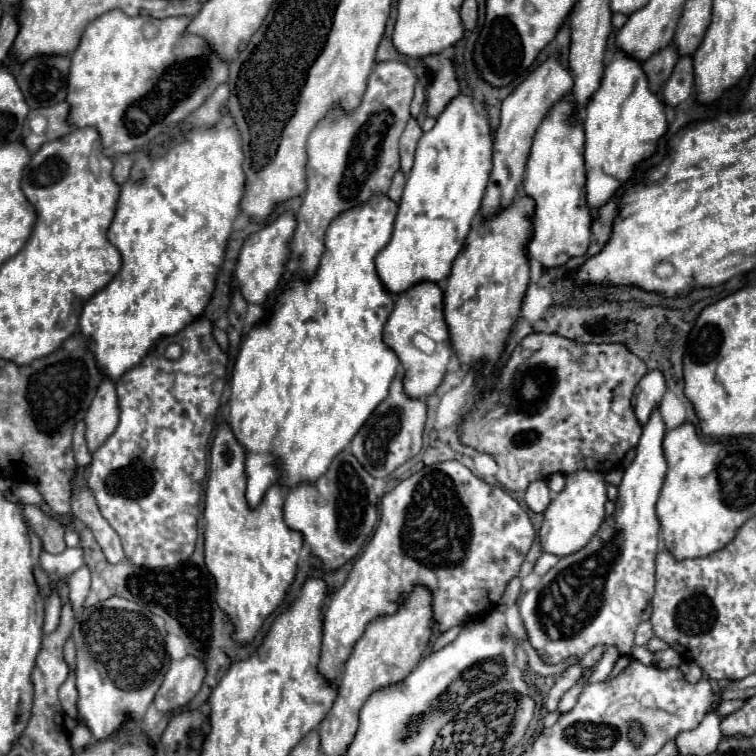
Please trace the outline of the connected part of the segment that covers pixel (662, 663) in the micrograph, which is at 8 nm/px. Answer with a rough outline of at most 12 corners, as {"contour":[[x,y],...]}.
{"contour":[[673,649],[655,653],[661,669],[681,665],[681,655]]}

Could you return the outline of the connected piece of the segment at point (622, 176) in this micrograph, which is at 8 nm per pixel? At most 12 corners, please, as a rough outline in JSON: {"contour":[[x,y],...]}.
{"contour":[[615,51],[585,113],[595,211],[655,153],[665,103]]}

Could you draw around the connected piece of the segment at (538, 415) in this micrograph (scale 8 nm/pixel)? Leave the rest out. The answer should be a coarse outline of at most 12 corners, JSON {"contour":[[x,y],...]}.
{"contour":[[527,335],[459,425],[509,491],[615,469],[645,363]]}

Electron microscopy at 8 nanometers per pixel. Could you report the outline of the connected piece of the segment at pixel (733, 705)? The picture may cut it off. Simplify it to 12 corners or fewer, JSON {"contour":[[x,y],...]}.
{"contour":[[723,701],[715,713],[721,717],[735,713],[743,707],[743,701]]}

